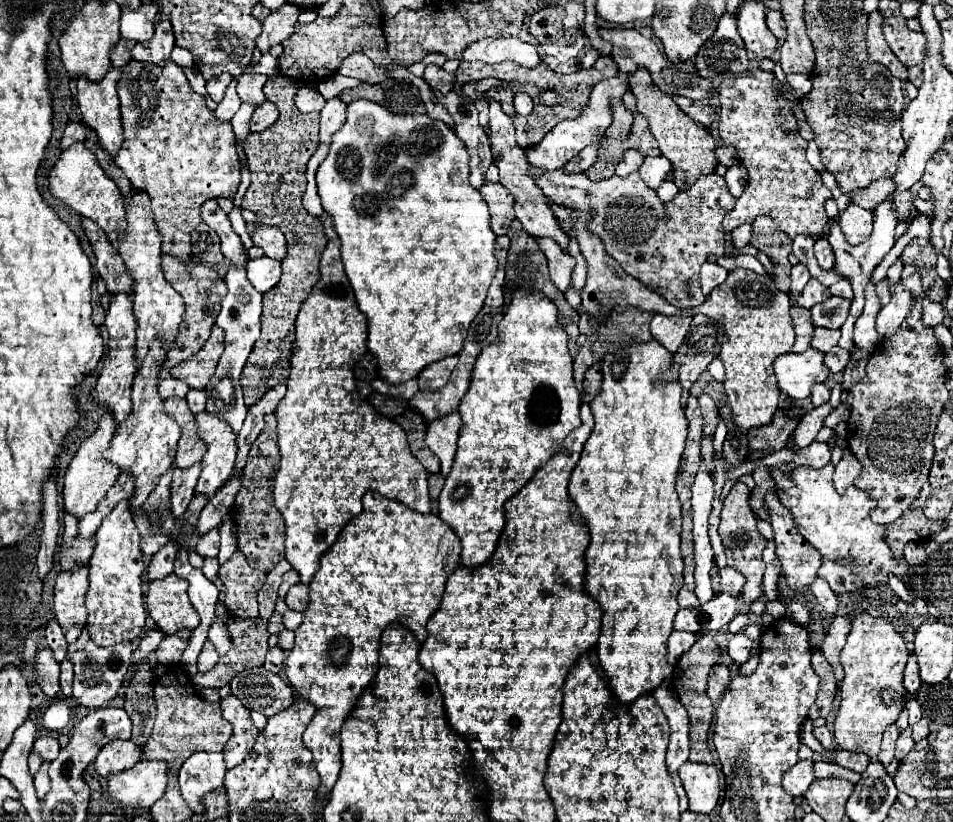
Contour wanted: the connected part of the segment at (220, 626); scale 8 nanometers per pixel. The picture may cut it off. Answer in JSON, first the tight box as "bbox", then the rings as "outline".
{"bbox":[209,616,231,656],"outline":[[[215,616],[215,622],[209,628],[209,640],[213,642],[213,646],[217,648],[217,652],[221,656],[225,656],[229,652],[229,648],[231,648],[231,638],[227,634],[227,626],[219,616]]]}

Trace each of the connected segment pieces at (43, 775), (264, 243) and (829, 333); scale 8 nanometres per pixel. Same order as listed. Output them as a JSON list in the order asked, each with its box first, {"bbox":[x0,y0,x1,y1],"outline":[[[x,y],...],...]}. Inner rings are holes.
[{"bbox":[35,762,49,798],"outline":[[[43,762],[41,768],[35,774],[35,790],[37,790],[37,796],[39,798],[45,798],[45,794],[49,792],[49,776],[47,776],[47,770],[49,770],[49,762]]]},{"bbox":[253,226,287,260],"outline":[[[257,226],[253,232],[253,244],[263,248],[265,256],[269,256],[273,260],[283,260],[287,254],[285,238],[283,238],[281,230],[275,226]]]},{"bbox":[811,328,839,352],"outline":[[[815,328],[815,336],[811,346],[819,352],[829,352],[833,346],[837,346],[839,340],[839,330],[829,330],[829,328]]]}]

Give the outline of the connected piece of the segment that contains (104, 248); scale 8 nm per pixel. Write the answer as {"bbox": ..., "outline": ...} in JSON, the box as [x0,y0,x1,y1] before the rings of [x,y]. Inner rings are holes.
{"bbox":[81,216,133,294],"outline":[[[81,216],[81,224],[91,242],[93,254],[95,254],[95,268],[97,268],[99,276],[105,280],[109,294],[117,294],[117,292],[131,294],[133,278],[131,278],[123,258],[119,256],[119,252],[111,246],[107,234],[89,218]]]}

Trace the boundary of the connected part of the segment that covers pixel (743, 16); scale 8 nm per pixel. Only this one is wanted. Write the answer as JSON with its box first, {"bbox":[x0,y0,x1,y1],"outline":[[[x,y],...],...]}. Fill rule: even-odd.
{"bbox":[737,2,777,58],"outline":[[[743,2],[737,12],[739,34],[749,54],[769,58],[777,50],[777,38],[765,24],[765,6],[761,2]]]}

